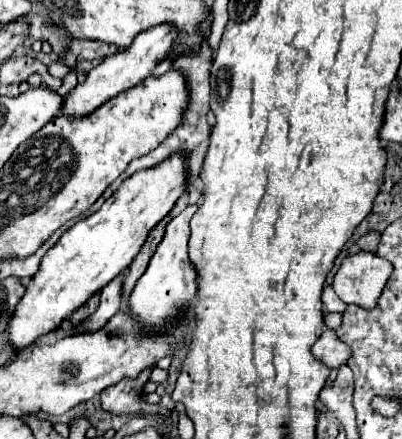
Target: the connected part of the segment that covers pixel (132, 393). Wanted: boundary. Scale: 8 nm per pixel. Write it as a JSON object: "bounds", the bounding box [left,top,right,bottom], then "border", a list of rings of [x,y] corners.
{"bounds":[101,370,157,414],"border":[[[143,370],[137,378],[123,378],[121,382],[101,392],[101,408],[109,414],[157,414],[155,406],[143,400],[143,386],[149,380],[151,370]]]}

